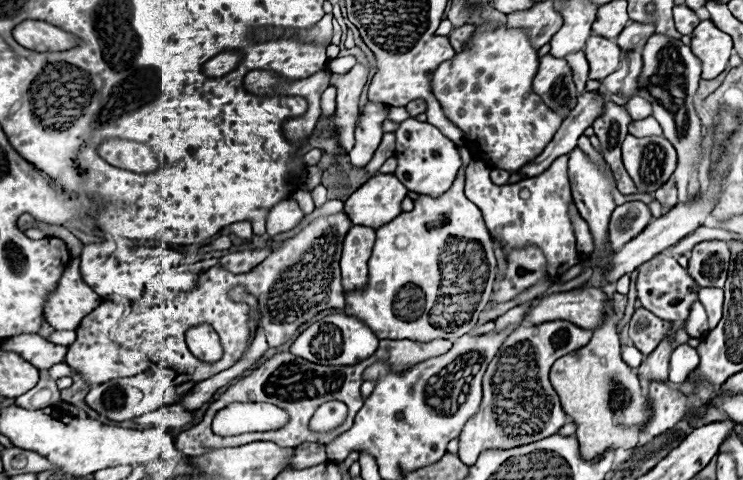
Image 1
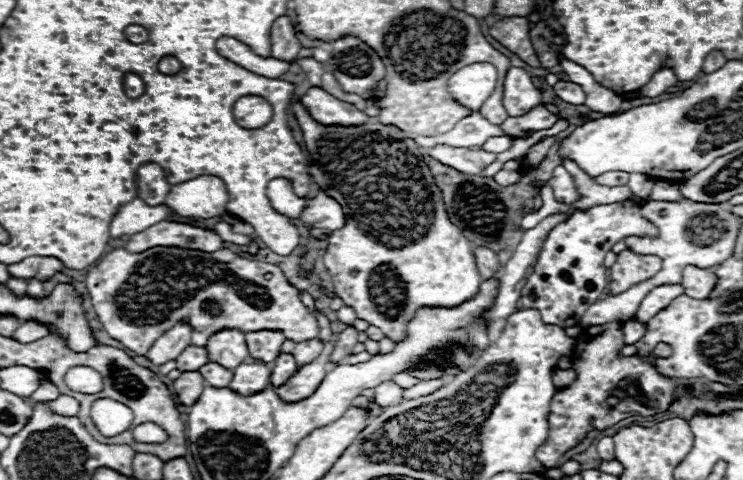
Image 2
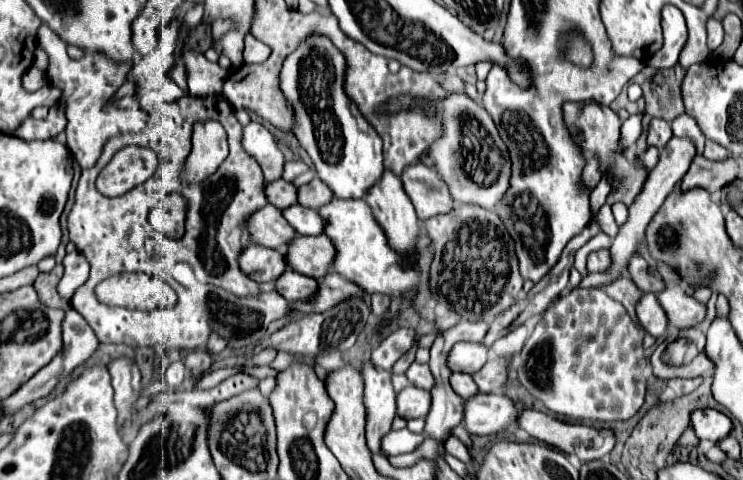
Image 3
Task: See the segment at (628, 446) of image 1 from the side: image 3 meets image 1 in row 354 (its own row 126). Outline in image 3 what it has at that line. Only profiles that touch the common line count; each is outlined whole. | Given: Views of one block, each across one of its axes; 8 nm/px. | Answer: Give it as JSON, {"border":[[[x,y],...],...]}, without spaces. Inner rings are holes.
{"border":[[[564,102],[562,104],[562,118],[564,124],[576,142],[576,146],[582,150],[582,156],[598,156],[600,162],[600,174],[606,176],[606,172],[612,174],[612,184],[610,184],[610,194],[606,202],[612,206],[616,202],[624,202],[630,206],[636,196],[642,192],[642,186],[646,182],[648,170],[642,164],[628,164],[628,156],[620,152],[620,118],[616,112],[612,112],[608,106],[596,104],[596,102]]]}

